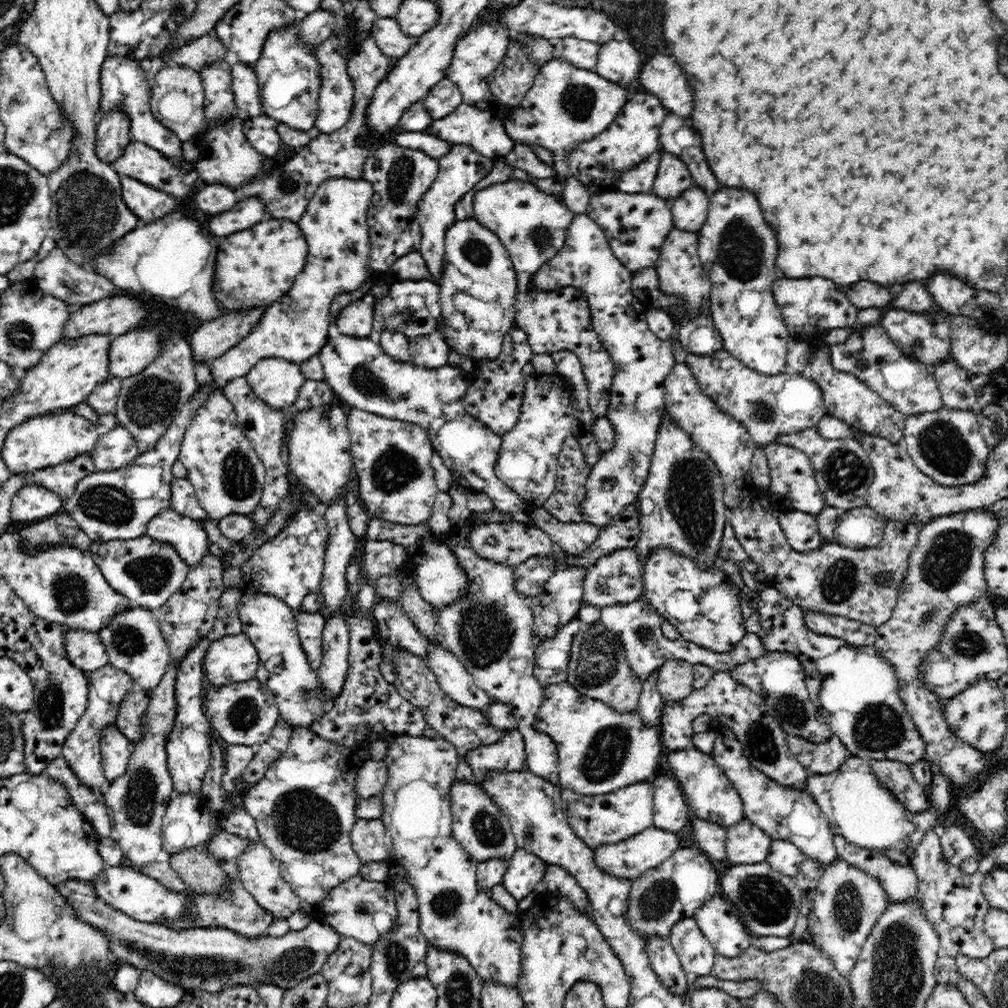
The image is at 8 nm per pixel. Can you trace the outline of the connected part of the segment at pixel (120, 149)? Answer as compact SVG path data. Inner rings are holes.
M121 110L106 112L97 124L95 134L96 156L106 164L112 164L122 156L131 142L131 120Z

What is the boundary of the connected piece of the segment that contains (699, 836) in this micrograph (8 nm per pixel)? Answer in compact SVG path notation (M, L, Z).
M691 815L690 823L700 850L707 858L726 860L725 839L727 828L708 821L700 820Z

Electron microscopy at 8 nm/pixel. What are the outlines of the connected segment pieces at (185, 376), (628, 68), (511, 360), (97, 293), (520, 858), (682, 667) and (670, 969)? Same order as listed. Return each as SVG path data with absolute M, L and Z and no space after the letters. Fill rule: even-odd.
M171 335L163 341L160 357L139 374L121 379L115 415L119 425L126 428L141 453L147 453L164 437L180 409L193 397L197 389L194 368L196 362L186 338Z
M630 38L623 41L612 39L601 45L595 71L606 80L632 88L642 67L640 55Z
M514 327L504 336L501 354L492 360L480 361L478 368L465 375L468 390L464 398L464 409L472 417L486 424L489 430L500 436L510 432L520 416L524 378L522 368L533 358L534 352L529 347L526 334Z
M57 246L50 251L50 254L44 260L40 260L35 265L32 279L44 293L59 298L68 306L78 304L82 307L122 293L117 286L112 284L111 280L96 274L94 270L90 270L85 266L72 263Z
M520 849L514 852L509 860L507 871L504 873L502 886L520 900L528 894L534 894L534 887L545 877L547 863L540 857Z
M668 660L658 668L657 687L665 701L686 698L693 687L693 664L683 660Z
M648 935L645 939L645 945L647 946L647 953L649 956L649 963L653 968L653 971L658 975L664 987L668 988L668 991L676 995L688 995L688 980L691 979L688 973L682 968L679 956L673 949L673 946L669 943L666 937L659 937L658 935Z

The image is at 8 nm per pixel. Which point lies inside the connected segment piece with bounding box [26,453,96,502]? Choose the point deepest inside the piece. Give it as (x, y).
(62, 479)

